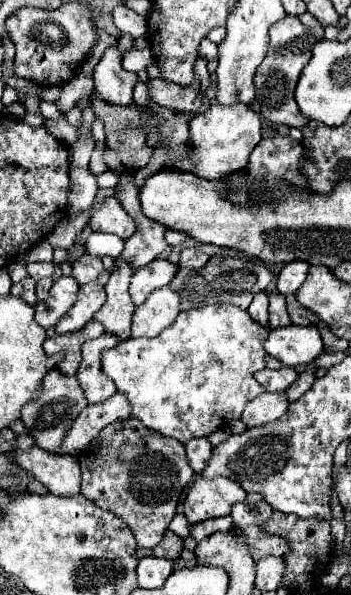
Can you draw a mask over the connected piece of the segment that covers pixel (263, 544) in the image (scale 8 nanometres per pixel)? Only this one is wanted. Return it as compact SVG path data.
M249 525L247 529L241 529L241 533L247 537L253 557L263 559L267 555L285 555L289 551L289 543L279 535L269 535L269 531L263 531L261 525Z

